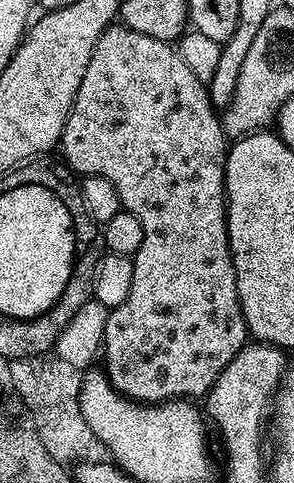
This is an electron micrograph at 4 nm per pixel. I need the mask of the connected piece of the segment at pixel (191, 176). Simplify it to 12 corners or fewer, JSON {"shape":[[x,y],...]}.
{"shape":[[99,35],[61,132],[143,223],[103,372],[201,399],[247,344],[222,118],[170,42]]}

